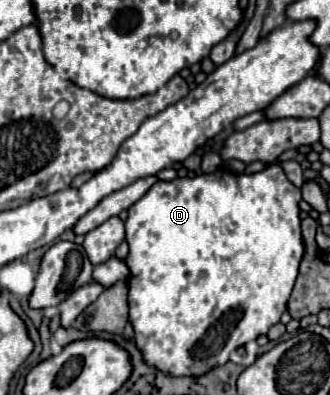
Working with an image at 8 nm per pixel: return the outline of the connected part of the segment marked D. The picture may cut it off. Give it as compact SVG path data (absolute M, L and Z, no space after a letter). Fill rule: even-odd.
M268 165L258 173L232 173L226 169L214 173L202 173L196 177L176 177L172 181L158 181L150 187L150 191L136 201L128 209L126 219L126 241L130 245L130 253L126 257L126 265L130 269L128 285L128 305L130 305L130 321L136 335L136 345L142 349L144 359L156 369L168 375L190 375L198 377L210 371L212 367L224 365L230 359L230 353L240 345L256 339L258 335L266 335L272 325L280 321L280 315L286 311L292 287L298 277L298 267L304 255L304 239L302 239L302 221L300 221L300 189L288 181L280 165Z

